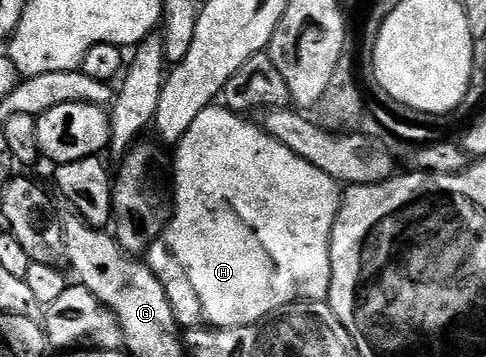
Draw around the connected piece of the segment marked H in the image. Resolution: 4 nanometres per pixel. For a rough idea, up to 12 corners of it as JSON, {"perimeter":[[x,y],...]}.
{"perimeter":[[223,105],[146,252],[184,329],[327,300],[341,184]]}

